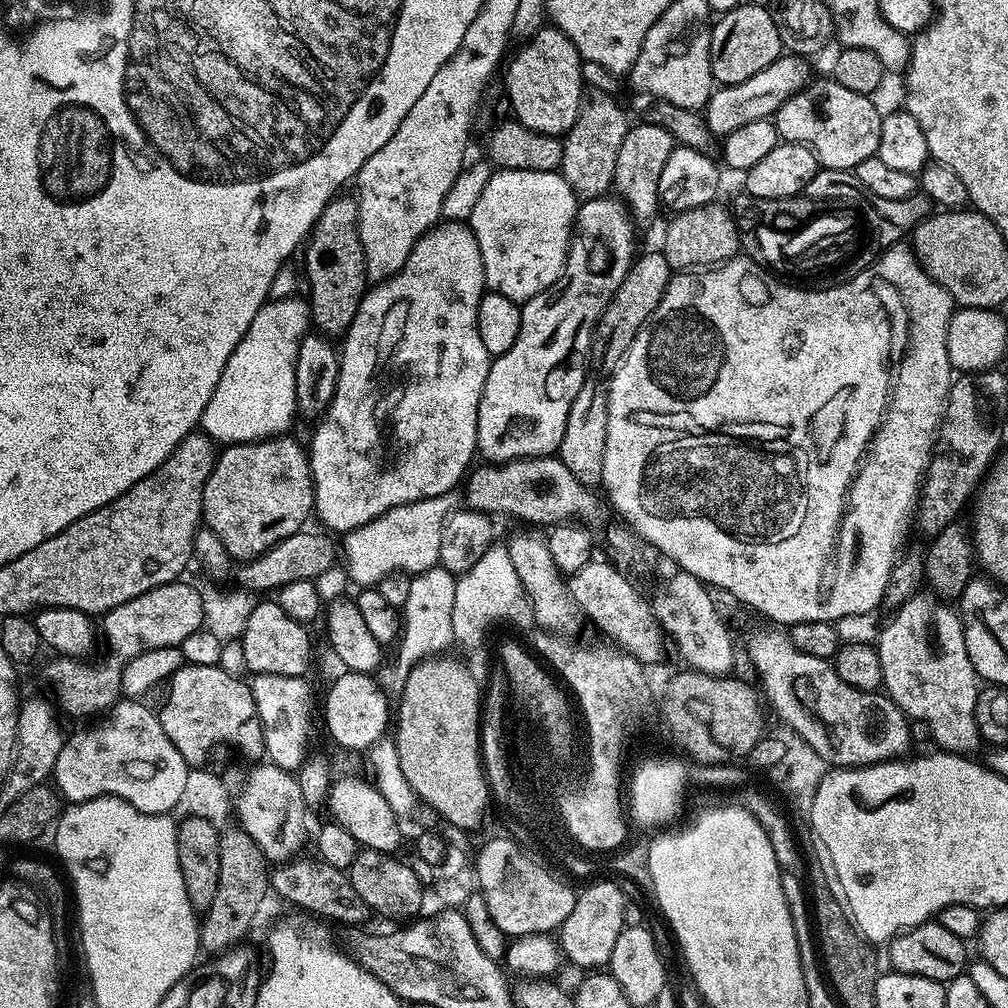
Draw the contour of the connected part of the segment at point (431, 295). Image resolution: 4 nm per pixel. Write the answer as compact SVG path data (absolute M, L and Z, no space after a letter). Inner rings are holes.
M441 222L417 242L414 250L410 250L410 258L406 258L406 266L402 266L402 270L395 272L388 280L373 283L364 293L362 302L358 306L358 314L354 314L354 322L343 337L344 348L342 344L338 352L340 369L336 379L334 398L330 402L328 411L315 425L317 428L316 433L312 436L312 448L310 444L312 482L316 490L314 512L317 517L320 515L320 520L326 527L333 528L333 530L328 530L333 533L339 532L339 534L354 531L356 527L361 527L364 523L378 518L392 507L451 493L454 489L452 487L456 483L459 485L465 479L473 463L471 462L472 456L477 455L478 406L482 398L484 383L488 377L490 363L488 351L486 346L482 346L482 338L478 335L476 325L478 306L485 291L482 250L478 250L478 238L474 238L471 227L464 222L461 224Z

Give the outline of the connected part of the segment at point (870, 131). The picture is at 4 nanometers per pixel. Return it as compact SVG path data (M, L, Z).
M825 78L809 83L804 91L794 94L776 112L774 123L781 141L806 146L823 168L855 170L858 162L876 155L880 137L880 116L871 96L854 94L846 86Z

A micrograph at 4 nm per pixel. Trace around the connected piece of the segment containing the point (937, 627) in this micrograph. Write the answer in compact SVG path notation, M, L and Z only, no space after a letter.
M917 594L895 609L892 621L880 634L878 651L882 662L883 691L898 705L909 721L924 720L930 735L936 739L935 747L957 754L976 754L982 748L980 731L976 725L976 694L978 677L966 650L964 624L959 615L946 608L933 595Z

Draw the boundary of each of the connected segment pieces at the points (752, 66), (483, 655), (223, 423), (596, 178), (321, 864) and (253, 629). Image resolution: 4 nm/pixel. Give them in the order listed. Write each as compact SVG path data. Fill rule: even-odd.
M742 2L737 8L723 13L712 24L710 54L713 81L720 86L737 84L746 82L746 78L754 78L754 74L766 70L766 66L770 66L770 62L777 60L785 51L780 34L779 26L765 6L750 6L747 2Z
M494 542L489 545L482 558L471 567L468 572L457 577L454 604L452 605L452 634L453 639L467 649L466 665L471 677L483 685L488 678L488 652L483 648L486 642L486 631L492 624L508 620L524 634L532 630L534 622L532 607L524 592L518 574L515 573L514 564L510 559L507 543Z
M299 295L287 296L281 300L269 299L254 314L254 322L250 322L250 330L242 334L242 342L234 346L234 354L226 362L222 370L222 378L218 378L218 386L214 386L214 394L210 394L210 402L206 402L206 410L202 410L199 427L211 440L221 445L253 444L255 440L270 440L285 435L289 431L292 419L297 419L296 410L296 363L298 348L302 346L304 337L310 332L310 309L307 299Z
M589 87L580 97L580 113L574 126L563 137L560 167L570 190L581 201L608 196L614 184L614 166L618 166L618 149L626 138L630 119L616 105L616 100L600 88Z
M294 858L271 869L270 888L273 893L276 891L282 899L289 900L304 910L344 924L346 928L360 928L367 925L364 923L372 918L372 913L366 902L363 902L362 897L358 895L358 890L354 890L347 871L335 869L319 858L300 859Z
M268 598L268 600L261 599L256 605L254 606L253 613L250 614L249 621L246 622L244 633L240 636L240 641L242 642L243 653L245 654L246 658L246 666L247 671L249 673L255 674L257 676L261 676L262 674L282 674L283 676L304 676L307 673L307 668L311 666L313 667L314 664L314 656L312 660L312 640L308 637L309 629L305 627L303 624L299 624L298 622L294 622L294 618L290 618L287 614L282 611L282 606L278 606L276 604L275 599Z

